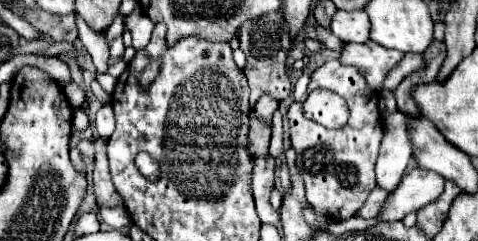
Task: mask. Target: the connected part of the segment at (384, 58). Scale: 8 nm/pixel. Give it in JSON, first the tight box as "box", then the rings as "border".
{"box":[340,41,404,91],"border":[[[374,41],[362,45],[346,43],[346,47],[340,53],[340,61],[344,65],[354,65],[366,73],[366,81],[374,91],[380,91],[384,77],[402,57],[404,57],[402,51],[386,49],[382,45],[376,45]]]}

